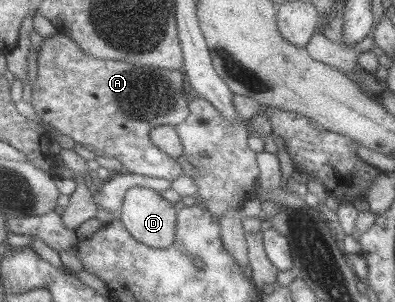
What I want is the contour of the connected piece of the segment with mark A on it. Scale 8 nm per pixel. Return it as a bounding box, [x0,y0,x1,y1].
[30,33,192,182]

